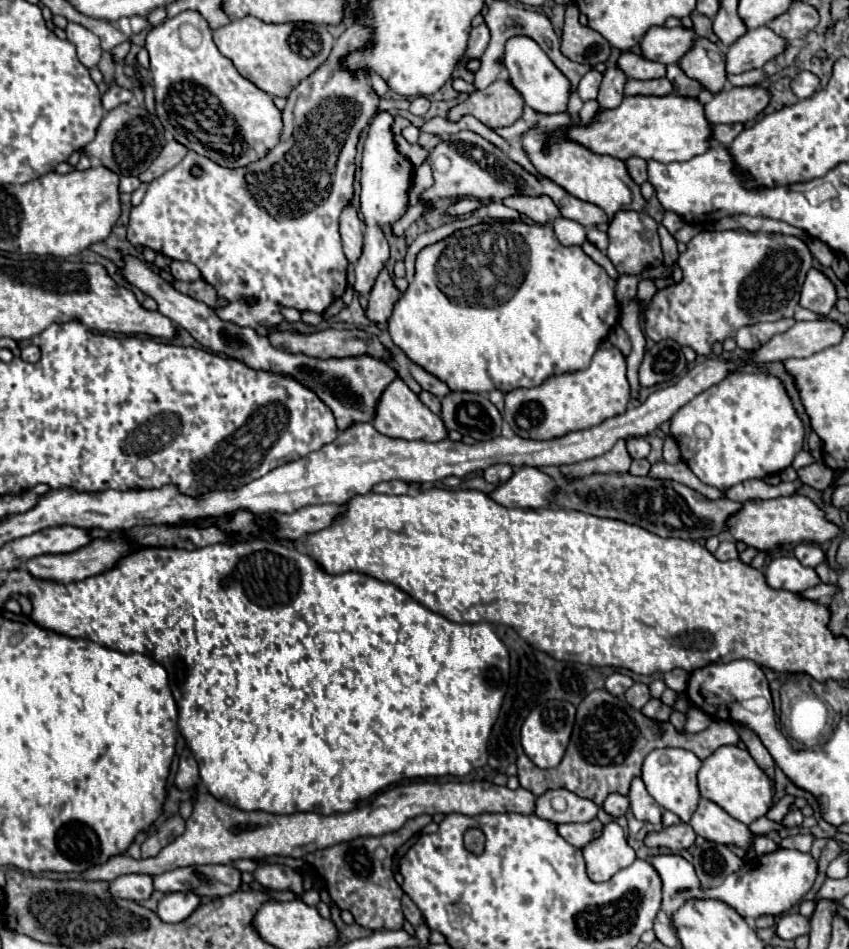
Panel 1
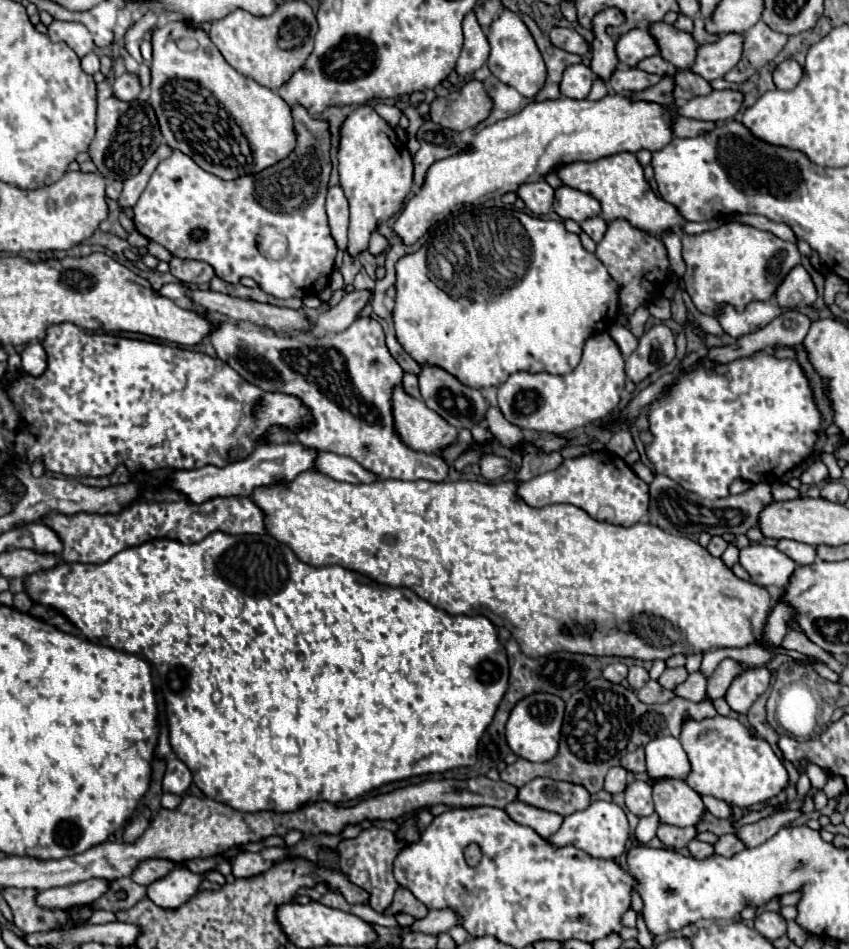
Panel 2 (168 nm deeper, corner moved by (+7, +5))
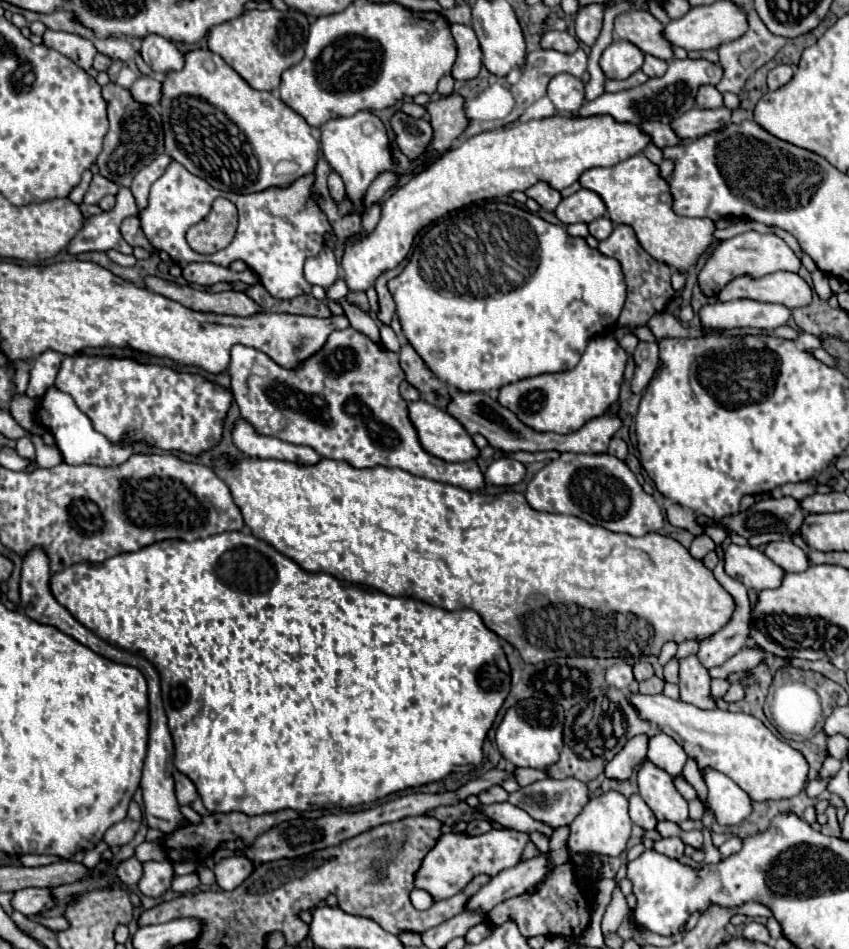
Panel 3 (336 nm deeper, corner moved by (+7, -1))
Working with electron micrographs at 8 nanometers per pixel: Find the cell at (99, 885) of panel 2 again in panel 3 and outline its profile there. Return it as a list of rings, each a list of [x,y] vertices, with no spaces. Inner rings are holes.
[[[24,888],[14,894],[12,906],[26,916],[42,916],[46,910],[54,908],[54,896],[48,888]]]

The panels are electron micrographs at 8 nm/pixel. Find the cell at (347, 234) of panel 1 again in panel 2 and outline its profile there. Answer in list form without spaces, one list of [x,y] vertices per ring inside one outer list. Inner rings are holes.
[[[340,186],[328,188],[326,198],[326,212],[332,228],[332,236],[340,250],[346,250],[348,246],[348,202]]]

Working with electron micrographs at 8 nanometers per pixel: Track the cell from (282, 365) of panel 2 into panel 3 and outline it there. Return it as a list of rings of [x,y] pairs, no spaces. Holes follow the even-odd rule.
[[[354,328],[332,332],[326,344],[322,346],[322,350],[318,350],[308,360],[298,364],[296,370],[282,368],[268,354],[256,348],[236,344],[230,350],[228,374],[242,418],[250,422],[254,430],[262,436],[274,436],[280,438],[282,442],[296,446],[310,446],[320,456],[332,460],[344,460],[354,468],[388,466],[388,468],[406,470],[414,476],[424,476],[436,482],[460,486],[472,492],[484,488],[484,476],[476,460],[468,460],[464,464],[452,464],[424,452],[424,448],[418,442],[416,430],[408,420],[408,410],[406,410],[408,404],[398,394],[398,386],[404,380],[404,372],[400,368],[398,356],[382,348],[380,344],[372,342],[368,336],[364,336]]]

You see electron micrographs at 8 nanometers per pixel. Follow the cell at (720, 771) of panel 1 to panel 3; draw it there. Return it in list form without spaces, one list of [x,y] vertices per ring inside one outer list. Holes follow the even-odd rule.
[[[630,694],[630,702],[644,720],[660,726],[664,734],[672,736],[684,748],[684,752],[696,760],[702,772],[712,768],[726,774],[750,796],[752,802],[792,798],[804,788],[808,774],[804,756],[786,742],[778,740],[754,716],[726,710],[700,710],[692,704],[666,698],[664,694]]]

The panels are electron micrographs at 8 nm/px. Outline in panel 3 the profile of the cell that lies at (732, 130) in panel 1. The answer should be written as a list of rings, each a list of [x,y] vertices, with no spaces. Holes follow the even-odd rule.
[[[644,122],[644,124],[640,124],[640,128],[642,128],[646,134],[652,136],[652,142],[654,142],[658,148],[682,144],[682,138],[672,130],[670,124],[662,124],[662,122]]]

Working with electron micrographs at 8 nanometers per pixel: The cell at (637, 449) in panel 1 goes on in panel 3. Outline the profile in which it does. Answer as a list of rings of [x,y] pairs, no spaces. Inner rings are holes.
[[[614,436],[614,438],[612,438],[612,442],[610,442],[610,448],[608,448],[608,452],[610,452],[612,456],[616,456],[616,458],[624,460],[624,458],[626,458],[626,454],[628,454],[628,448],[626,448],[626,442],[624,442],[622,438]]]

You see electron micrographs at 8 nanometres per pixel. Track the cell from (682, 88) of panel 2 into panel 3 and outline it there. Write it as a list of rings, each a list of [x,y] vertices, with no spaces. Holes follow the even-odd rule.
[[[704,84],[698,88],[698,94],[696,94],[696,104],[700,108],[720,108],[722,106],[722,94],[710,86],[710,84]]]

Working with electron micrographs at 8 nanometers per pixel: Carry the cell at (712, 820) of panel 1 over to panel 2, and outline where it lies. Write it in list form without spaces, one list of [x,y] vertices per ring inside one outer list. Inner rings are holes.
[[[656,780],[652,798],[662,824],[694,826],[706,810],[700,796],[684,780]]]

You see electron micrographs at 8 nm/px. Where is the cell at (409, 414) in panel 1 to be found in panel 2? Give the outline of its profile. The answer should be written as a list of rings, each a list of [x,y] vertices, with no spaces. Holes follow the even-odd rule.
[[[402,386],[394,388],[392,410],[396,432],[412,450],[428,454],[440,452],[458,438],[456,428],[452,428],[438,412],[432,412],[422,400],[408,396]]]

